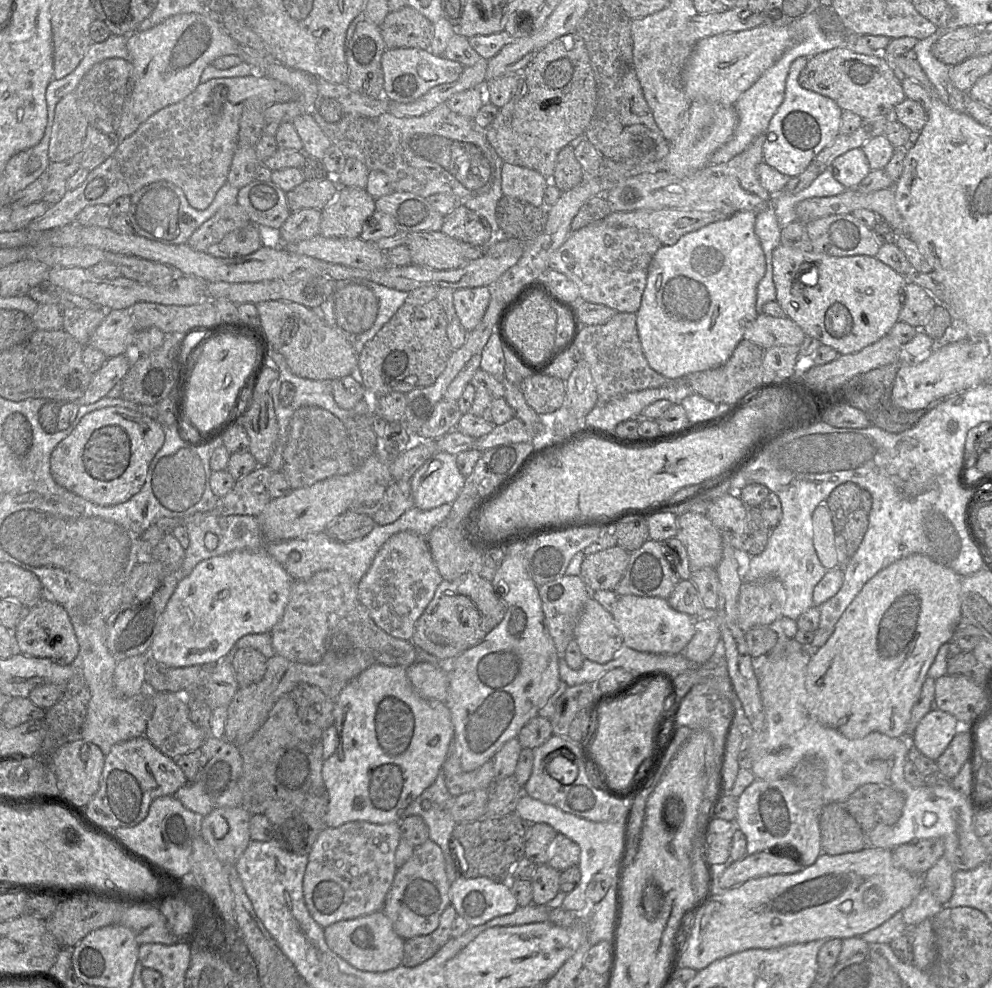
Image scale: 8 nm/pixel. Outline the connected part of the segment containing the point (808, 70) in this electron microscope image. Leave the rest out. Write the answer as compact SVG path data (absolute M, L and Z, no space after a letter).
M846 46L811 57L800 73L799 84L804 89L829 97L842 111L851 111L863 119L893 116L894 108L906 98L901 81L885 57L856 53Z

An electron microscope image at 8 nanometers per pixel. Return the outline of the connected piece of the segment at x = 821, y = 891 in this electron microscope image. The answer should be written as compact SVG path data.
M867 846L861 851L845 853L841 855L828 855L821 853L817 860L809 867L794 874L779 874L759 877L748 880L736 887L724 891L715 891L698 908L692 911L684 922L680 931L680 944L677 951L676 966L680 968L691 968L700 971L718 959L728 957L732 954L748 949L771 949L786 945L807 943L820 939L846 939L861 937L863 934L877 928L889 920L897 912L902 912L923 889L923 876L910 873L897 867L892 859L892 849L874 848Z

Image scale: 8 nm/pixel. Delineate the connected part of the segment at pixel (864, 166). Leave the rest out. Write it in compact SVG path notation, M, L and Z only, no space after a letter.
M854 148L834 159L826 168L846 189L857 187L871 171L861 148Z

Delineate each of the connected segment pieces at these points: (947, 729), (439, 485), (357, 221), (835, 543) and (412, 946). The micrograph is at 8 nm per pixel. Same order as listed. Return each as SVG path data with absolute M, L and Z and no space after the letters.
M931 709L920 720L909 743L924 756L936 761L962 728L966 732L966 723L962 725L953 715Z
M436 452L412 476L410 486L414 506L430 510L453 503L465 484L456 463L456 456Z
M340 187L334 200L321 210L320 234L360 237L364 224L376 211L375 200L366 189Z
M820 504L812 514L813 546L821 564L831 570L843 567L849 557L846 543L841 534L835 534L828 507Z
M450 904L440 915L439 924L432 933L405 940L402 965L414 967L431 958L451 938L451 926L456 916L456 910Z

